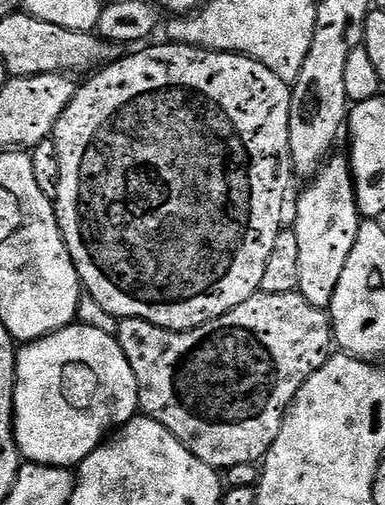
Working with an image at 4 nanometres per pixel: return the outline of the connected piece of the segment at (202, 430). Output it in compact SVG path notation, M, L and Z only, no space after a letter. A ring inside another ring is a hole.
M299 291L287 293L286 295L256 293L250 299L246 299L246 303L238 303L238 307L226 311L226 315L222 315L202 327L194 327L181 333L163 329L149 321L126 317L119 322L114 336L119 341L126 359L130 363L130 371L134 371L134 379L138 379L138 391L140 392L139 412L145 417L162 423L162 427L166 427L166 431L173 433L191 453L198 455L198 459L202 459L202 463L211 465L217 471L226 471L238 463L256 465L263 462L278 435L278 431L282 427L284 413L288 406L292 404L292 400L298 395L302 383L306 383L306 379L310 379L310 375L314 375L314 371L318 371L318 367L322 367L322 363L326 363L334 353L334 338L329 314L325 310L306 303L306 299Z

